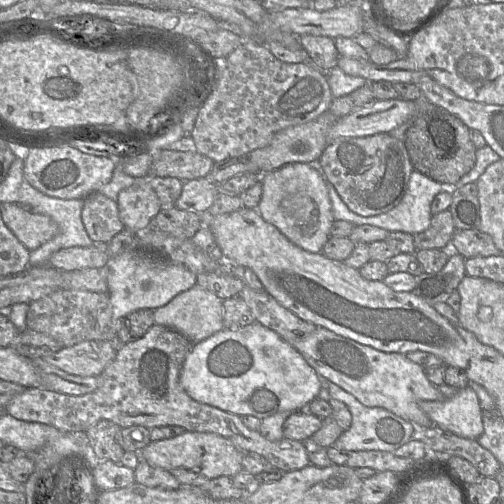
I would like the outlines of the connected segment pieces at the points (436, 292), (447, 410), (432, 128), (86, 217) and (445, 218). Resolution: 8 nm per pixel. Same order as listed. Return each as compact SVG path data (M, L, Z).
M454 254L439 272L423 272L415 276L416 285L412 292L431 306L446 302L466 275L465 261L462 255Z
M470 386L459 389L451 398L421 401L419 407L435 426L459 437L477 440L483 434L484 411Z
M443 108L428 110L416 119L406 132L405 146L414 169L440 183L454 185L463 175L473 168L476 161L477 148L471 140L469 127L460 118Z
M99 191L84 199L81 218L88 236L94 243L109 243L124 229L117 203Z
M449 209L432 215L429 227L414 235L416 250L443 249L456 231Z

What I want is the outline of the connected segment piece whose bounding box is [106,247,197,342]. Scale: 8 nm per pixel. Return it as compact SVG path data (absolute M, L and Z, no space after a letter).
M136 247L111 257L106 267L108 276L108 298L112 307L111 321L116 342L116 322L140 309L154 310L169 303L180 293L196 285L196 276L185 266L172 263Z

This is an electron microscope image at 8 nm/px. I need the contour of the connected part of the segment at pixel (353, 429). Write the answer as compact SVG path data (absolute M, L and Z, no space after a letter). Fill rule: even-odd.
M320 376L322 386L327 387L332 398L343 402L351 412L351 426L335 441L334 447L350 451L385 451L393 453L396 449L408 443L415 425L382 407L367 407L338 385Z

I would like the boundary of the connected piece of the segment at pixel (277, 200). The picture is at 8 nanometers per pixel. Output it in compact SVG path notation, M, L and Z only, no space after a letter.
M290 163L260 175L262 196L257 207L261 217L300 248L319 253L330 237L334 222L327 181L316 164Z

